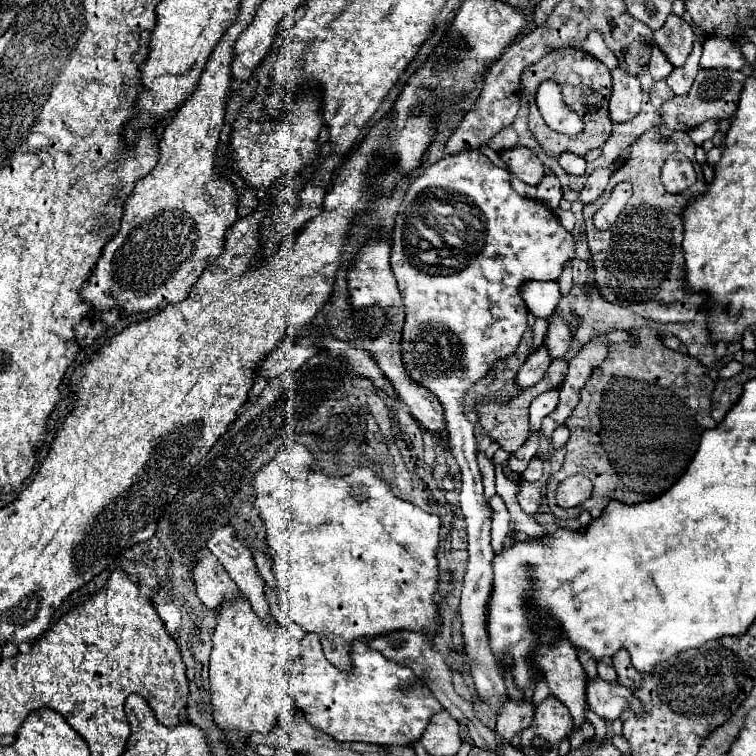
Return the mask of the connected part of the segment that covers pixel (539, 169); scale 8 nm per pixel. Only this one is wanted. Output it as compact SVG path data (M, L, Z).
M513 147L513 149L505 149L499 153L499 157L503 159L503 163L509 167L509 171L521 179L527 185L537 185L541 181L541 177L545 175L543 163L539 161L539 157L527 149L527 147Z

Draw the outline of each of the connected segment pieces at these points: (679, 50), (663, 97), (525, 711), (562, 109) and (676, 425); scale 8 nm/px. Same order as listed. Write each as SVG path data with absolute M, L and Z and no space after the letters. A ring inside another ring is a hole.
M669 15L665 27L655 31L655 43L673 63L673 67L685 65L691 49L693 49L693 31L689 23L677 15Z
M655 81L653 87L651 87L651 91L649 91L649 101L651 101L653 107L659 109L661 103L669 101L673 95L675 95L675 93L669 89L669 85L667 85L665 81Z
M507 697L497 717L497 733L501 739L511 739L523 731L523 727L529 727L533 721L533 709L535 705L531 701L513 701Z
M553 79L543 81L537 87L535 103L539 107L541 117L549 125L549 129L567 135L575 135L585 129L581 117L565 105L561 87L557 81L553 81Z
M651 327L629 329L629 335L631 339L637 339L639 345L613 343L613 347L609 347L609 355L599 367L593 369L589 381L581 389L577 407L565 421L571 431L571 437L565 445L565 463L557 473L551 475L547 483L547 505L557 519L575 519L581 511L589 511L591 517L597 519L609 501L633 505L661 497L687 471L699 447L701 433L717 425L711 417L711 393L715 387L711 385L707 369L697 359L667 349ZM569 475L589 477L593 481L593 495L579 507L561 509L555 505L555 489L561 479Z

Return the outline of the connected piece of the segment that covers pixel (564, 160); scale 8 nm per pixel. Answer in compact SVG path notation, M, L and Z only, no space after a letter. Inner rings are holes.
M565 151L565 153L561 153L561 155L559 155L559 165L561 165L567 173L581 175L581 173L585 171L585 167L587 167L587 161L585 161L583 157L575 155L575 153Z

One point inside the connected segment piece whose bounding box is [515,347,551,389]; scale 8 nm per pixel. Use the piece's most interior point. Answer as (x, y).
(534, 368)

